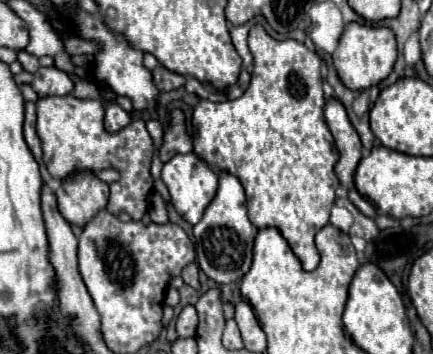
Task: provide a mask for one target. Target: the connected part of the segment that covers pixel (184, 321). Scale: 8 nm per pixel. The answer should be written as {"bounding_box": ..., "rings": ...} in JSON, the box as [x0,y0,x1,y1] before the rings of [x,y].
{"bounding_box":[176,306,198,338],"rings":[[[184,306],[178,320],[176,320],[176,332],[178,338],[194,338],[198,326],[198,314],[194,306]]]}

